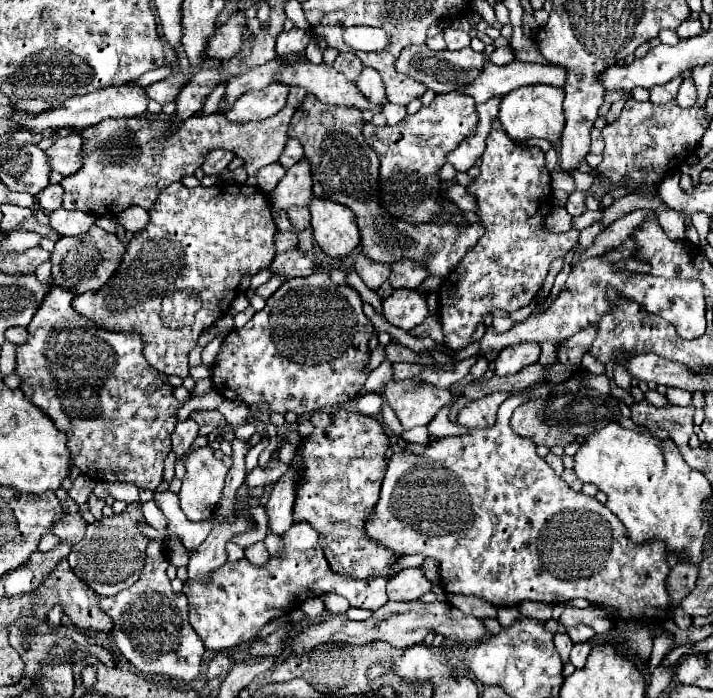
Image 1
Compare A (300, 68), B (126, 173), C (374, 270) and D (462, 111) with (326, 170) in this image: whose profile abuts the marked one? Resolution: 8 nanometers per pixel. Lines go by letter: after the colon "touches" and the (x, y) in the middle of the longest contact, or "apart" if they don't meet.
A: touches (334, 104)
B: touches (288, 124)
C: touches (373, 260)
D: touches (379, 183)

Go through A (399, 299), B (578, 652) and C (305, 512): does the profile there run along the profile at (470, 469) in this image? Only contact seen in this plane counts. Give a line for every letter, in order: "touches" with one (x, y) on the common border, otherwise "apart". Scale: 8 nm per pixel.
A: apart
B: apart
C: touches (370, 513)

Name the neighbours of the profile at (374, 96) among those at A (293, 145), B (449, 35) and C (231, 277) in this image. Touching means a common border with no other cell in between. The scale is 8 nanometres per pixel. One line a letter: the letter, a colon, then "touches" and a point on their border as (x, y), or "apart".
A: apart
B: apart
C: apart

